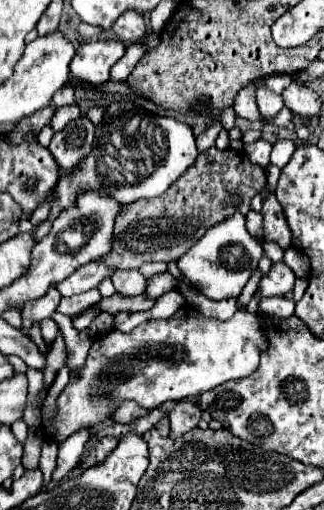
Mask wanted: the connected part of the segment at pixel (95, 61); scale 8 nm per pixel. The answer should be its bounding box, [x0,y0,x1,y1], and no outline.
[73,41,125,85]

